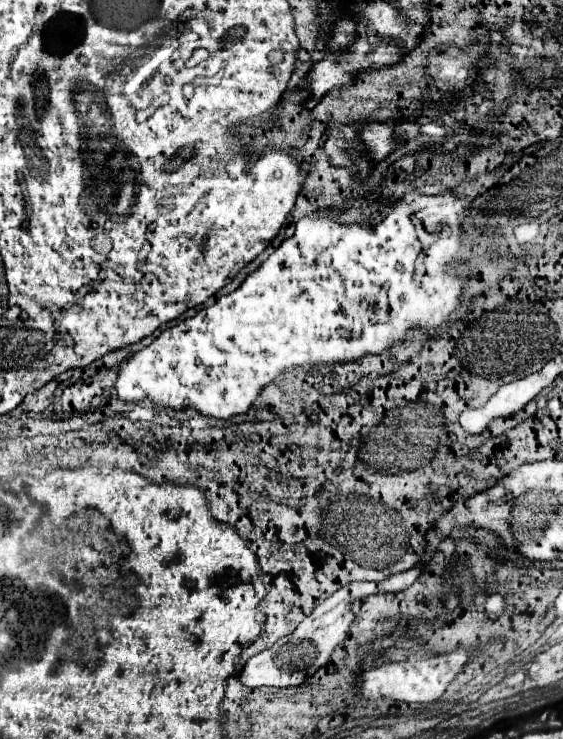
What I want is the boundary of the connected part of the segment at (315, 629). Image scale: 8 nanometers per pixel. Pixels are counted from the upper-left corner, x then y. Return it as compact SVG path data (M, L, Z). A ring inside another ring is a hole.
M412 571L392 575L378 583L348 583L340 587L336 593L332 593L328 599L324 599L306 619L286 637L276 641L270 649L254 655L242 669L240 681L246 687L296 687L302 685L308 677L312 677L320 667L326 667L330 661L332 651L348 637L348 623L354 621L354 613L350 611L350 603L354 599L362 599L366 595L374 595L378 591L382 593L398 593L412 585Z

